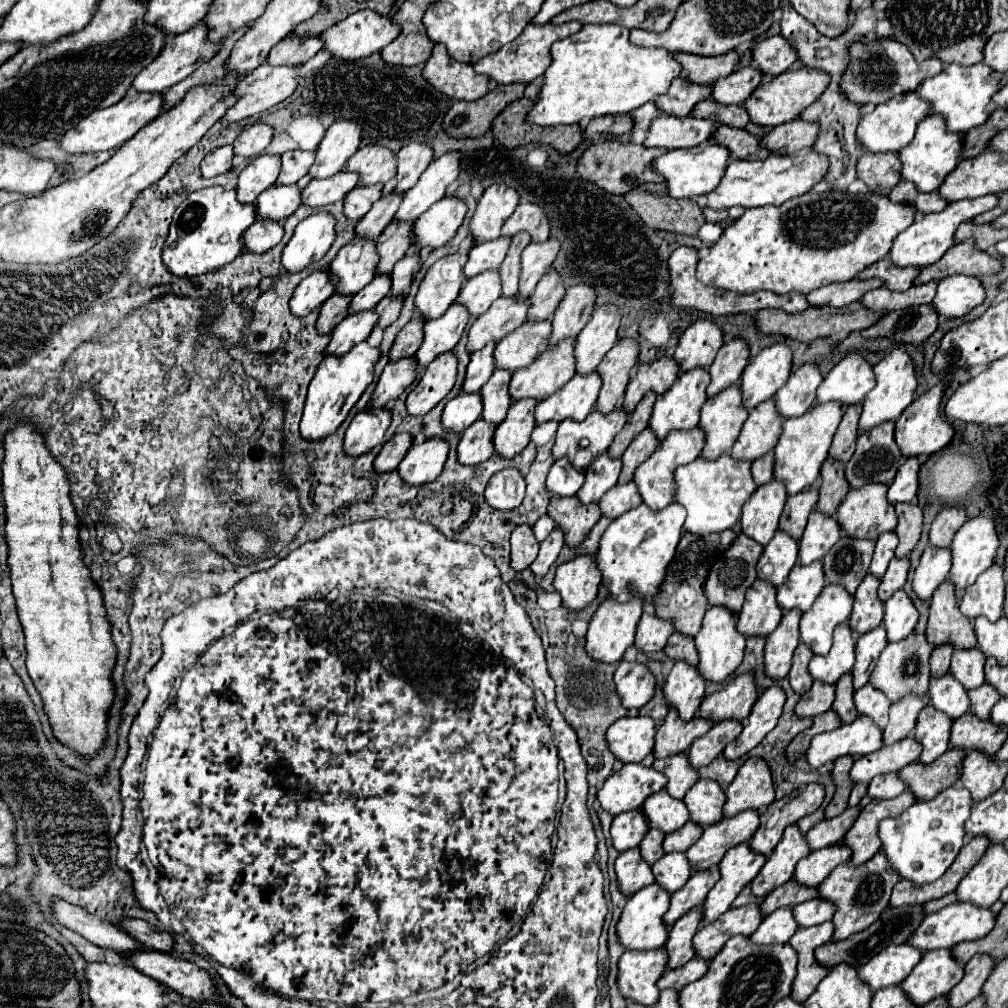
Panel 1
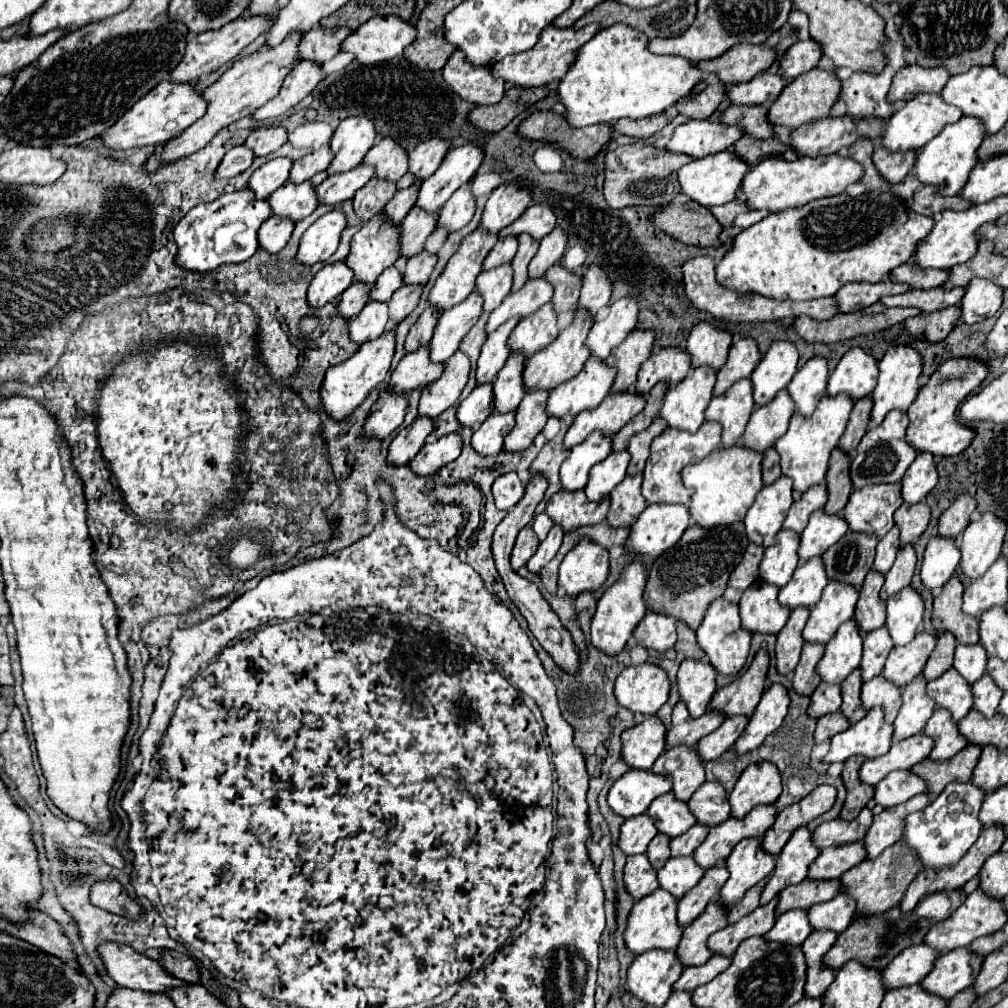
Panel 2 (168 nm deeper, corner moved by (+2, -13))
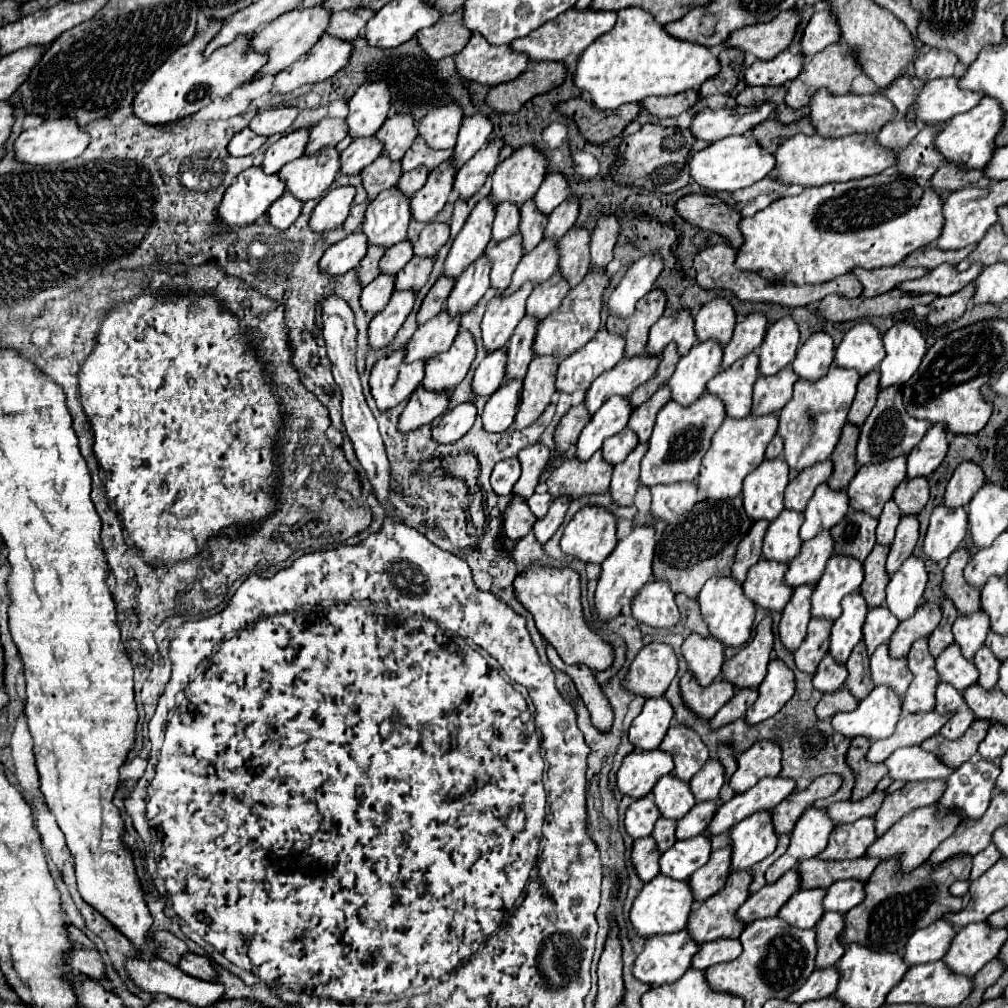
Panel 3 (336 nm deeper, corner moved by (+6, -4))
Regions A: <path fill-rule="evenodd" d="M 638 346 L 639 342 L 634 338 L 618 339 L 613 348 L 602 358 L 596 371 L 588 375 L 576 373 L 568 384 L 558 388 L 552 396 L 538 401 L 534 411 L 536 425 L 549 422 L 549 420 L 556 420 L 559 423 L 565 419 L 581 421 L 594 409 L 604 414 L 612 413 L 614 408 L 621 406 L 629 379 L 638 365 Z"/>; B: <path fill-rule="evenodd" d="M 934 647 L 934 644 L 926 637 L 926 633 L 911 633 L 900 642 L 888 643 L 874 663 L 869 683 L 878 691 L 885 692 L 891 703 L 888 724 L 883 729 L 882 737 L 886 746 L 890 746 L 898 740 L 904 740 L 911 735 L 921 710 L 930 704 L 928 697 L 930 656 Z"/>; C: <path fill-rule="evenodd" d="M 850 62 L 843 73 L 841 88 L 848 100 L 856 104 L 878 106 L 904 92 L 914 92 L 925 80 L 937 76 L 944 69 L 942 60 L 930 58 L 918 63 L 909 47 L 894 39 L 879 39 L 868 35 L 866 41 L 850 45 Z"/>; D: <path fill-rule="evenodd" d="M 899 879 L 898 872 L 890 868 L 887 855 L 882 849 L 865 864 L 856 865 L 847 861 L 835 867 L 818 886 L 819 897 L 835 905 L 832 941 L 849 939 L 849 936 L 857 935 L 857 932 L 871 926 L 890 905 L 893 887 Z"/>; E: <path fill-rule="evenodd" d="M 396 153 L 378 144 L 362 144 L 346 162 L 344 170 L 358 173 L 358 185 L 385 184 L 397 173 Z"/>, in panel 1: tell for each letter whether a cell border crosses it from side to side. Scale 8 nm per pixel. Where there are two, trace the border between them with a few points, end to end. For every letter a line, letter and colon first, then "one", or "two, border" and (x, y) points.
A: two, border (596, 370), (601, 378), (601, 386), (594, 405), (595, 408)
B: two, border (927, 693), (906, 694), (891, 703)
C: one
D: one
E: one

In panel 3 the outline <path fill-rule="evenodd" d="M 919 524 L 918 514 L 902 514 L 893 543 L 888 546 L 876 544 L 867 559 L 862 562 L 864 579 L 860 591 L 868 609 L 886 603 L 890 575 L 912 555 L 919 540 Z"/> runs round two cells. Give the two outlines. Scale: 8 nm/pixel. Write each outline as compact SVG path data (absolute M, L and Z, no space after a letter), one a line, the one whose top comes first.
M918 514L901 515L895 539L890 544L889 555L887 555L886 569L889 575L894 574L907 557L912 555L915 544L919 540L919 524Z
M876 544L863 561L864 579L860 586L861 595L868 604L868 609L882 606L886 603L886 589L890 582L886 561L890 545Z

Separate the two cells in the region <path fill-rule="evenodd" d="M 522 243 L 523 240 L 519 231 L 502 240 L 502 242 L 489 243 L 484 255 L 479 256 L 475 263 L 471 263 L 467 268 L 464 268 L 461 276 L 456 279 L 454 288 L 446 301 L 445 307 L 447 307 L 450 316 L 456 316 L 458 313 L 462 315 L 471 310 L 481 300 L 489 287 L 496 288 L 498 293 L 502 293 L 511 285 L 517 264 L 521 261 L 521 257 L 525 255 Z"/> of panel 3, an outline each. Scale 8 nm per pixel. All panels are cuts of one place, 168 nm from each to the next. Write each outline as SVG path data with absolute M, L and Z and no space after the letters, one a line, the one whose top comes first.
M518 231L502 242L489 243L488 248L484 251L484 254L487 254L487 257L492 260L490 283L498 293L502 293L511 285L517 264L525 255L522 243L522 236Z
M484 254L479 256L475 263L464 268L446 301L445 307L450 316L456 316L458 313L465 314L481 300L487 289L491 287L491 267L492 260Z

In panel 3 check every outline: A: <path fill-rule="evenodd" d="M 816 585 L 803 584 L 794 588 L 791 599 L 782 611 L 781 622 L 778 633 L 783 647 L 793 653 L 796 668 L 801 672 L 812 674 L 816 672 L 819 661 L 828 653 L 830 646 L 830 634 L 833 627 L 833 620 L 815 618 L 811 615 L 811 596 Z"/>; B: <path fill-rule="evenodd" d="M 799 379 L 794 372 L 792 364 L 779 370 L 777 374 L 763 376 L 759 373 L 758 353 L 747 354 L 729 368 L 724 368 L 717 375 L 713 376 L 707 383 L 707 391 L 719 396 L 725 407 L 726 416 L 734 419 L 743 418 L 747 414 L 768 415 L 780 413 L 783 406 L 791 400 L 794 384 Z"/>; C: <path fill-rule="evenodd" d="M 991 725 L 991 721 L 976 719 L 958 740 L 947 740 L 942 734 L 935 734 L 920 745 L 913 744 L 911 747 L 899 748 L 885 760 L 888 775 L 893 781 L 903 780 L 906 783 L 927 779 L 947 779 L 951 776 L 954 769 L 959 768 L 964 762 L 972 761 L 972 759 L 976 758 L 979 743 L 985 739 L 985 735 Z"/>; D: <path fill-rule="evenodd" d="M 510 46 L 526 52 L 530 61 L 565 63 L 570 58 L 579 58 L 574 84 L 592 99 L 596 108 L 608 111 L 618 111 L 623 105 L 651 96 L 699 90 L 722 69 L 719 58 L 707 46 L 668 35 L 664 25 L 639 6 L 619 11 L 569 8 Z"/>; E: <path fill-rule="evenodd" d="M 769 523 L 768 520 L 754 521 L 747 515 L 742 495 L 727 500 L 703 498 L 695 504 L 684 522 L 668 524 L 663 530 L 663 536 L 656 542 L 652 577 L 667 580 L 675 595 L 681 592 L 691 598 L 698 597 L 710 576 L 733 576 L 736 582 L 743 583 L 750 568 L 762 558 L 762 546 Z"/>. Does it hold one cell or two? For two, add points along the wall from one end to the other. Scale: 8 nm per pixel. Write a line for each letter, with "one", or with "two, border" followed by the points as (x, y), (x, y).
A: two, border (812, 617), (807, 624), (804, 638), (794, 650), (794, 653)
B: two, border (759, 374), (753, 384), (751, 412)
C: two, border (919, 745), (933, 752), (953, 769)
D: two, border (617, 11), (614, 25), (610, 30), (597, 37), (579, 57)
E: two, border (754, 521), (738, 542), (734, 560), (731, 564), (730, 575)

